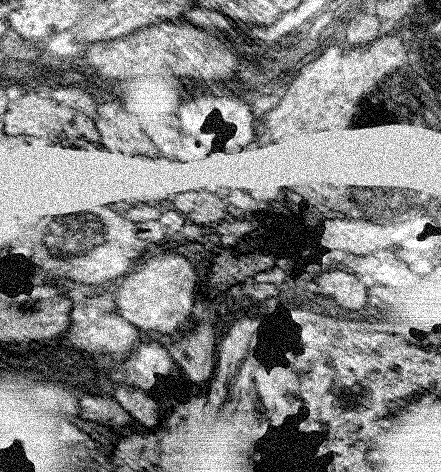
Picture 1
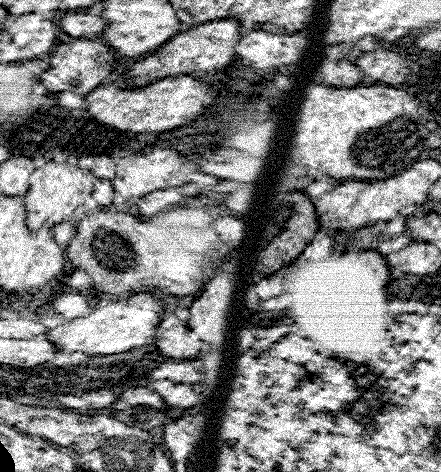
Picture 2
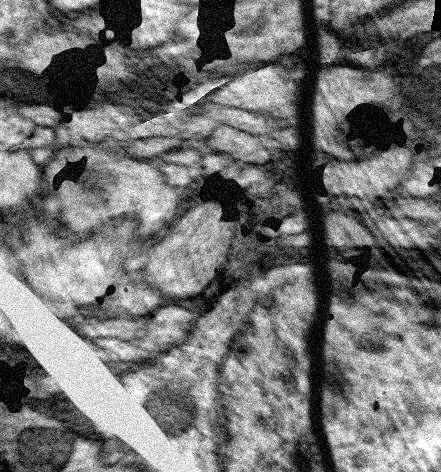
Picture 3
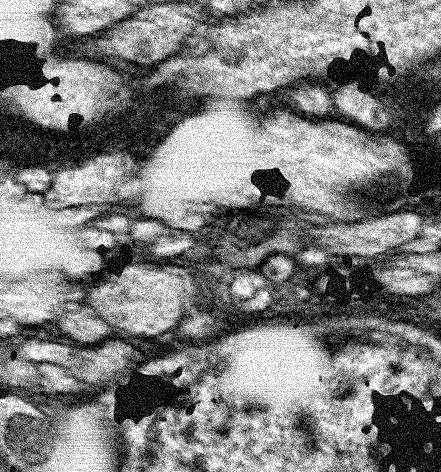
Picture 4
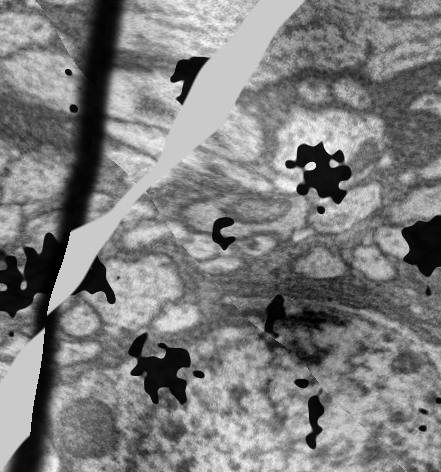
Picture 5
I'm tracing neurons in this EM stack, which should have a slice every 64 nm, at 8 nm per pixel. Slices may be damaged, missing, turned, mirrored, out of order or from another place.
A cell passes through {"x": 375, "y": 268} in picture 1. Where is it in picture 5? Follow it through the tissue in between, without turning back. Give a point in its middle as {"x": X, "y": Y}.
{"x": 395, "y": 242}

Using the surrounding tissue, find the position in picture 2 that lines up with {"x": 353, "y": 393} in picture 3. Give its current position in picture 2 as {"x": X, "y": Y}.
{"x": 396, "y": 410}

